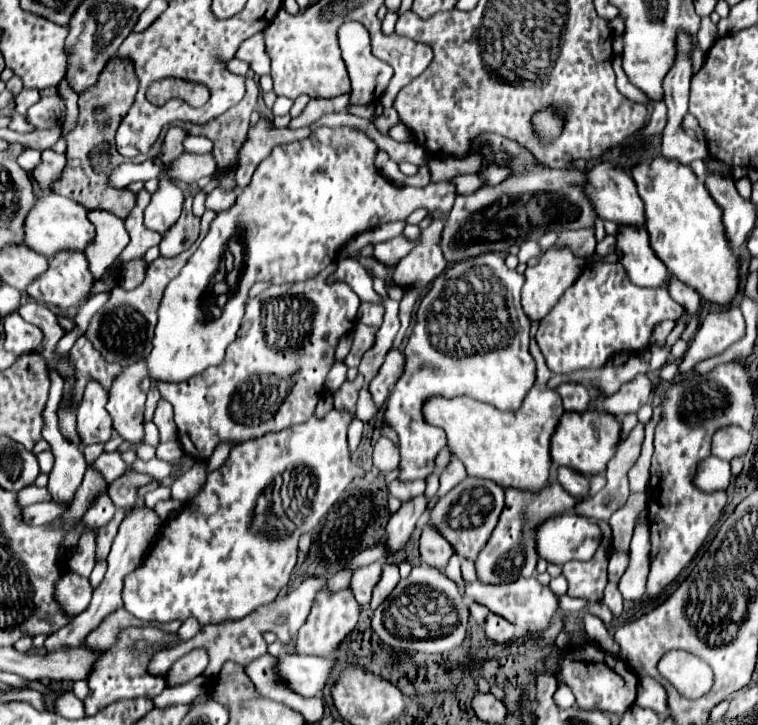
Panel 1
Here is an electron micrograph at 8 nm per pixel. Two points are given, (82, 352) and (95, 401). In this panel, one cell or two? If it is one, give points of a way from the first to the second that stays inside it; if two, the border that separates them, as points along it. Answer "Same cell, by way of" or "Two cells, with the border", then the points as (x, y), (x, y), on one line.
Two cells, with the border (77, 404), (80, 403), (89, 380), (98, 380), (102, 387), (108, 390)

